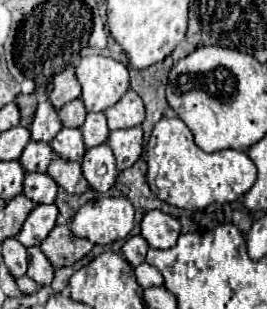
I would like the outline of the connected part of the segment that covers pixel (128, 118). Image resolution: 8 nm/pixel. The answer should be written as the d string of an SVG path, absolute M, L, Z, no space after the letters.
M128 90L112 108L106 110L108 128L118 130L118 128L140 126L144 122L144 112L146 110L142 98L134 90Z

